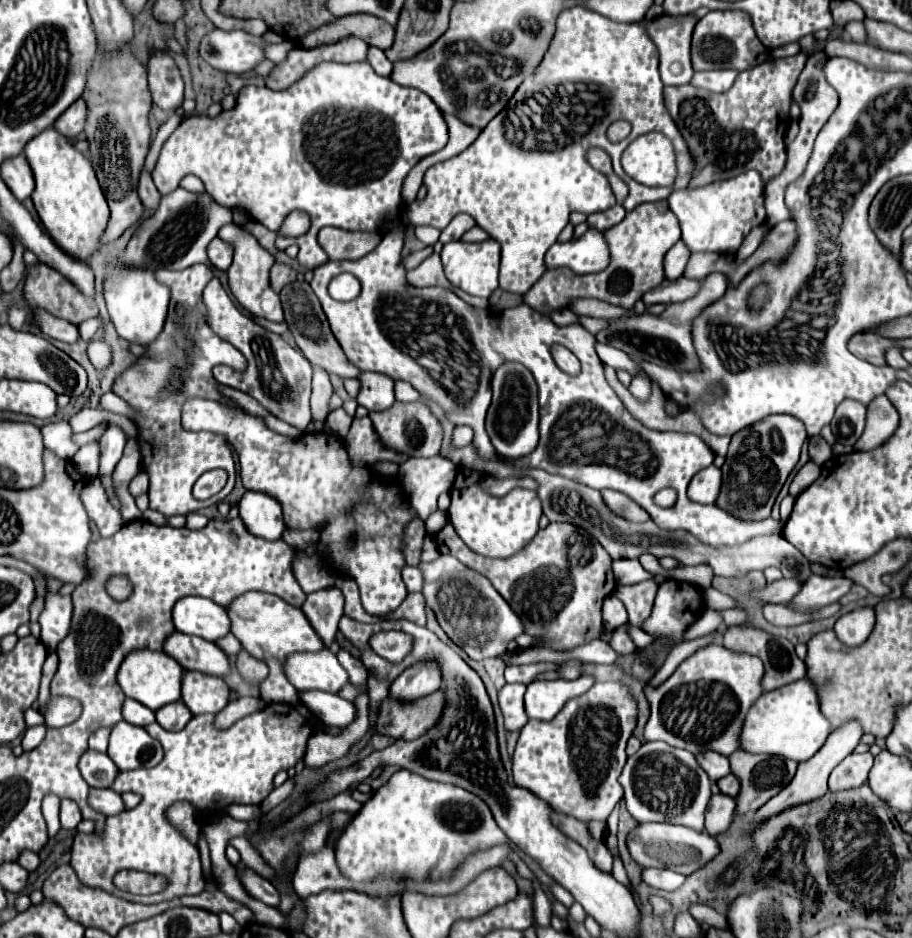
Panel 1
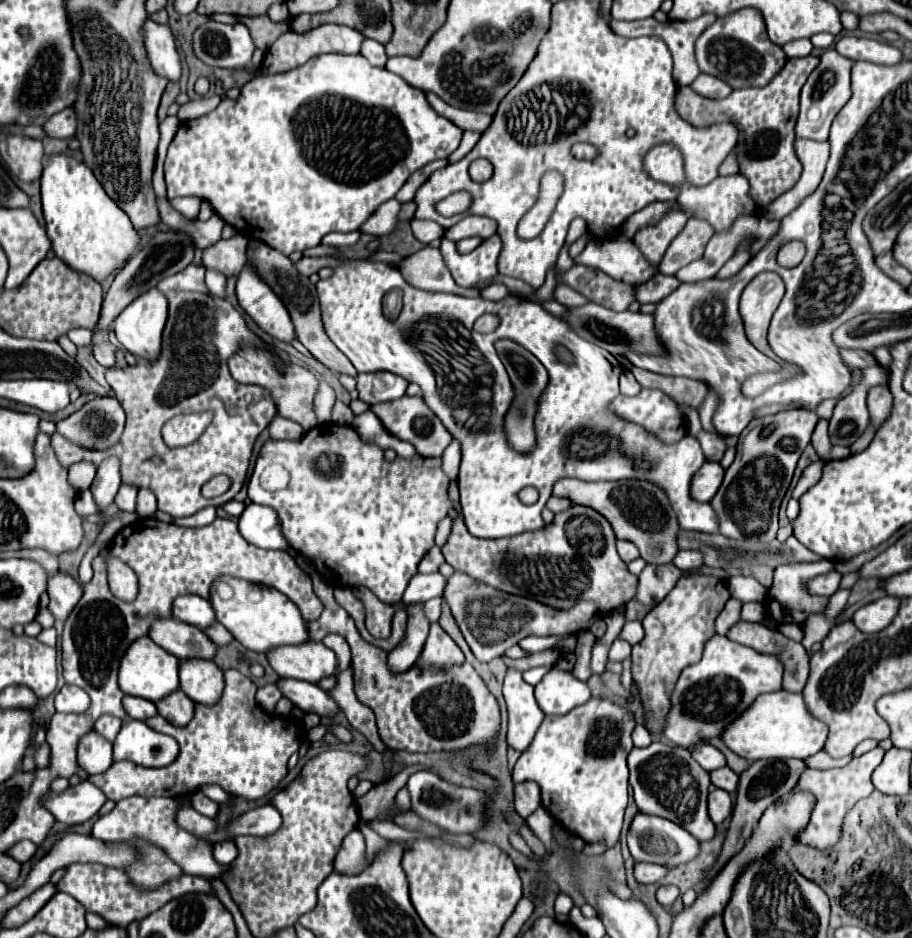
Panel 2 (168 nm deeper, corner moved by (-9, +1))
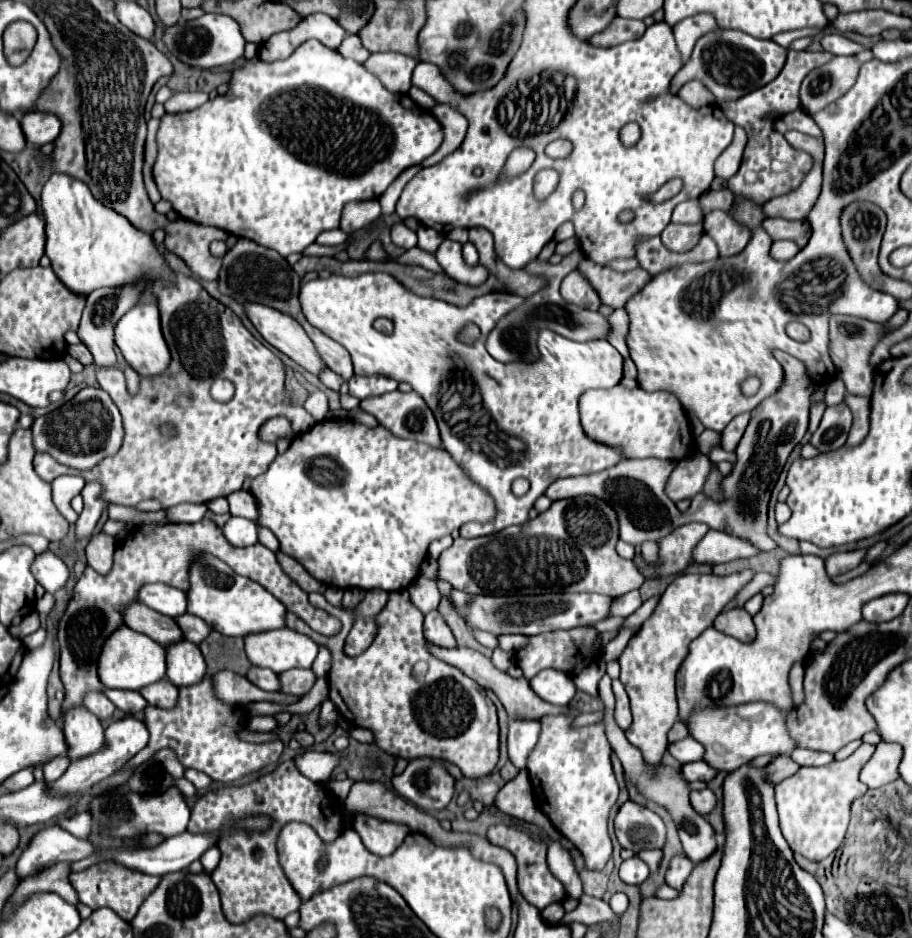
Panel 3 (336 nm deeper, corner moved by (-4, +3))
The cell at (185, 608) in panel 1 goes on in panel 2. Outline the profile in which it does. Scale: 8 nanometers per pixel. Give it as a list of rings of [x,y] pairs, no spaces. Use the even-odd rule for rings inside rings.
[[[179,596],[173,602],[173,616],[185,624],[193,624],[201,630],[205,630],[207,626],[215,624],[215,610],[211,606],[209,600],[201,598],[201,596]]]

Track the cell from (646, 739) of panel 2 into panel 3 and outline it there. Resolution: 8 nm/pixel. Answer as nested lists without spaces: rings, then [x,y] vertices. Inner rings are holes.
[[[612,680],[612,690],[614,690],[614,696],[616,696],[616,722],[622,730],[626,730],[630,724],[632,724],[632,714],[630,714],[630,702],[628,702],[628,696],[626,696],[626,690],[622,686],[620,680]]]

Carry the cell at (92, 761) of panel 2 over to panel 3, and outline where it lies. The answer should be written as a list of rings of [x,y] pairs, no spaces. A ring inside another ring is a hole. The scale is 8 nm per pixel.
[[[68,708],[68,712],[64,712],[62,728],[72,760],[98,752],[104,746],[104,728],[88,708]]]

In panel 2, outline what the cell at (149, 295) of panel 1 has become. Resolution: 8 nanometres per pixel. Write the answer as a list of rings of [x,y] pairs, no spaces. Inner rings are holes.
[[[157,288],[147,290],[145,294],[139,294],[113,322],[113,330],[117,334],[117,340],[123,344],[123,348],[135,356],[155,360],[161,352],[161,334],[167,322],[167,298]]]

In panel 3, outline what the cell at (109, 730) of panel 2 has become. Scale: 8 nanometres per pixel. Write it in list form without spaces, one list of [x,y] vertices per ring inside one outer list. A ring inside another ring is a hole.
[[[88,692],[88,696],[84,696],[84,706],[96,714],[100,720],[106,720],[112,716],[114,712],[114,704],[102,694],[102,692]]]

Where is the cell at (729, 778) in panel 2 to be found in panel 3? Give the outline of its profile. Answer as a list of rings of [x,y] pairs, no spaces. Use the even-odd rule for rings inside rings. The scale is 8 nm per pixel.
[[[702,760],[700,762],[692,762],[692,764],[682,764],[682,772],[684,772],[684,778],[688,782],[692,782],[692,780],[704,780],[704,782],[708,782],[710,778],[716,776],[716,770],[710,768]]]

